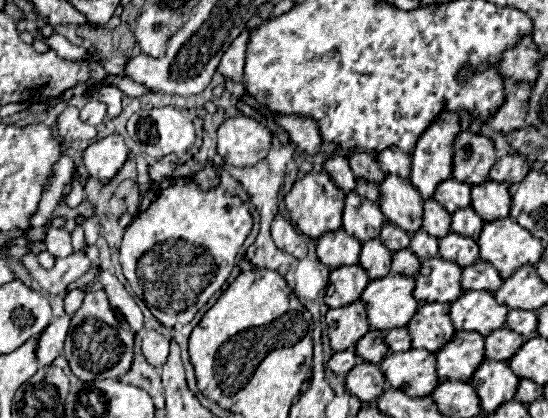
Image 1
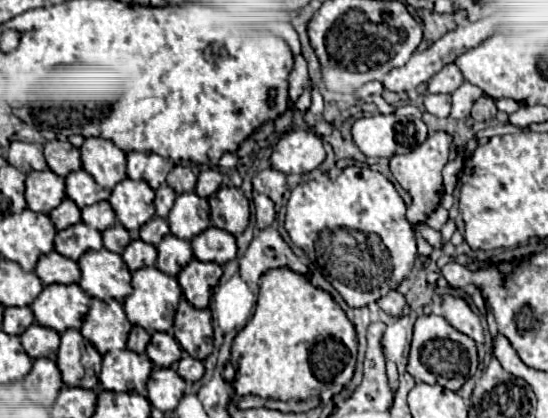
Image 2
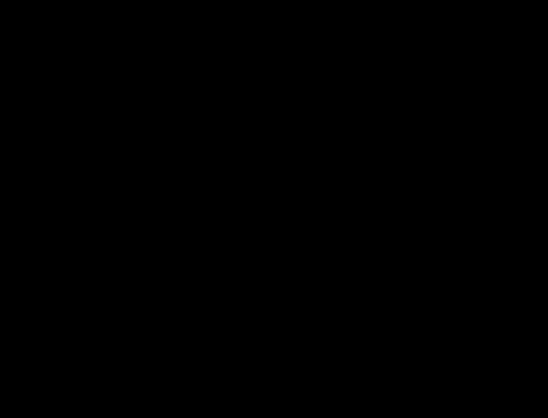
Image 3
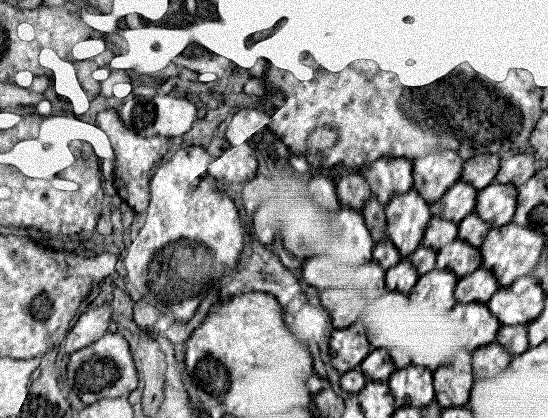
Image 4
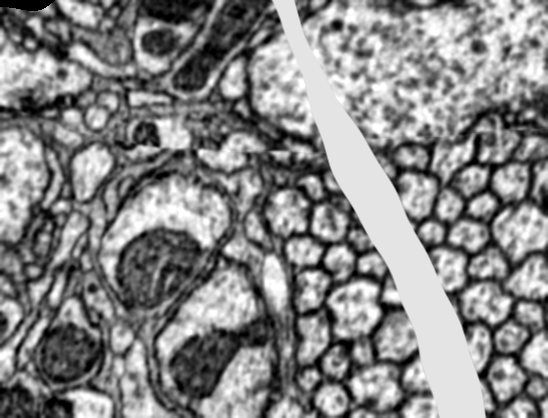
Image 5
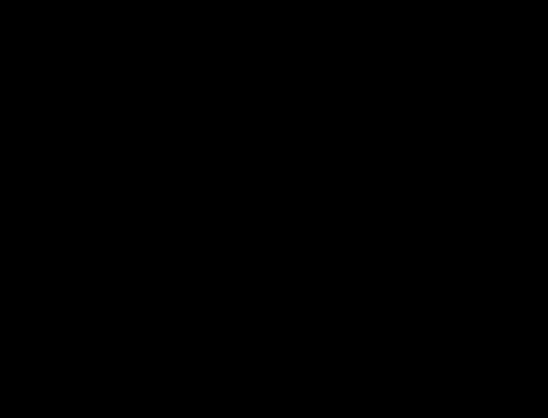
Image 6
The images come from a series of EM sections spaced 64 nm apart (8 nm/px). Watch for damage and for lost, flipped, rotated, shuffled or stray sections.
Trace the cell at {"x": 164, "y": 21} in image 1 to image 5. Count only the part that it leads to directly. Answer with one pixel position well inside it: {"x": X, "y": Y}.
{"x": 155, "y": 42}

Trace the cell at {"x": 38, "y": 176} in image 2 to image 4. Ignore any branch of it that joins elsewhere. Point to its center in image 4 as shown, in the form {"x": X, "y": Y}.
{"x": 496, "y": 202}

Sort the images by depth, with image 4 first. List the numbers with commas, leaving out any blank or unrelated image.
4, 2, 5, 1

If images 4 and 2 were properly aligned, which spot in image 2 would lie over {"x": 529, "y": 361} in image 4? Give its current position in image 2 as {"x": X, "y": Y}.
{"x": 0, "y": 341}

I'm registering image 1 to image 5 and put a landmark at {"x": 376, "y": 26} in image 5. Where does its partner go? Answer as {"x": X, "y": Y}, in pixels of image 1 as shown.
{"x": 362, "y": 24}

